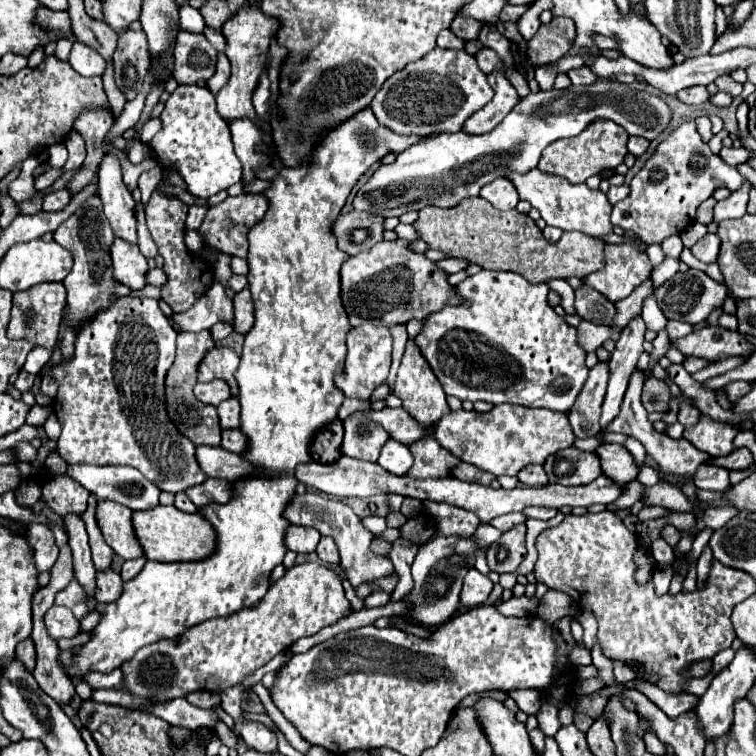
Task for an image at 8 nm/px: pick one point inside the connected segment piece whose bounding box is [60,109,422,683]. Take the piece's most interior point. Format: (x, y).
(286, 389)

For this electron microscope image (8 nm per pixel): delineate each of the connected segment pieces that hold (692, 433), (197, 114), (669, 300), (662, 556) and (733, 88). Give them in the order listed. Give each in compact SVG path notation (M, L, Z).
M706 415L700 417L698 425L684 429L684 437L694 447L698 447L700 451L710 453L712 457L732 453L734 451L732 439L734 439L736 433L738 433L738 425L718 423L718 421L712 421L710 417L706 417Z
M178 85L160 115L162 131L154 135L152 147L160 167L174 167L194 197L212 197L232 187L242 177L242 165L230 145L228 123L218 115L214 93L204 85Z
M688 269L688 271L678 271L672 279L668 279L664 285L660 285L654 293L658 307L662 309L662 313L668 319L678 319L678 321L686 321L690 325L698 325L702 321L706 321L706 317L722 307L722 303L728 297L728 289L724 283L714 281L712 277L708 277L704 271L698 269Z
M661 537L651 543L651 552L658 563L671 564L674 561L673 549Z
M722 75L722 77L718 77L714 83L716 83L716 87L718 87L720 91L726 91L726 93L732 95L732 97L738 97L738 95L742 93L742 83L736 83L730 75Z

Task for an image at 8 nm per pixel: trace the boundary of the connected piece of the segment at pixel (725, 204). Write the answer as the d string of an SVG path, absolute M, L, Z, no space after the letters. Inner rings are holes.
M746 180L743 186L739 190L732 192L728 199L718 201L718 203L714 205L713 221L719 223L725 219L742 217L742 215L746 213L750 189L752 189L752 183Z

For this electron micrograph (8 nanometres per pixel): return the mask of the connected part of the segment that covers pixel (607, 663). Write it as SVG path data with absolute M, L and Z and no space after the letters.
M598 641L594 643L594 649L592 649L592 665L598 669L598 677L600 677L602 681L606 681L606 685L620 685L620 683L616 681L616 677L612 677L612 675L614 675L614 673L612 673L612 661L602 655Z

